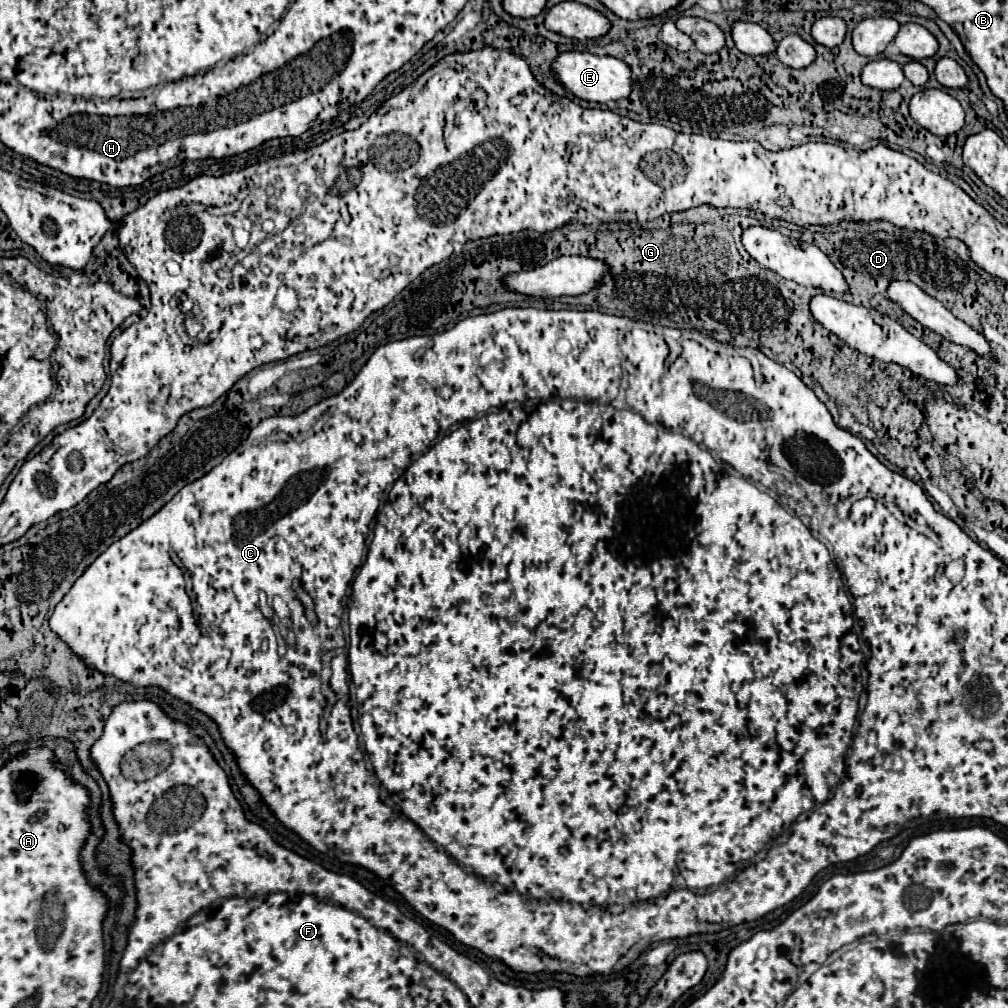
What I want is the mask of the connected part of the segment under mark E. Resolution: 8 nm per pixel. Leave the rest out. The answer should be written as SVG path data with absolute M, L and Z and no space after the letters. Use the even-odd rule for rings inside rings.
M562 52L552 62L552 74L558 84L572 92L580 100L610 102L620 100L632 90L632 72L626 62L612 56L596 56L590 52Z

